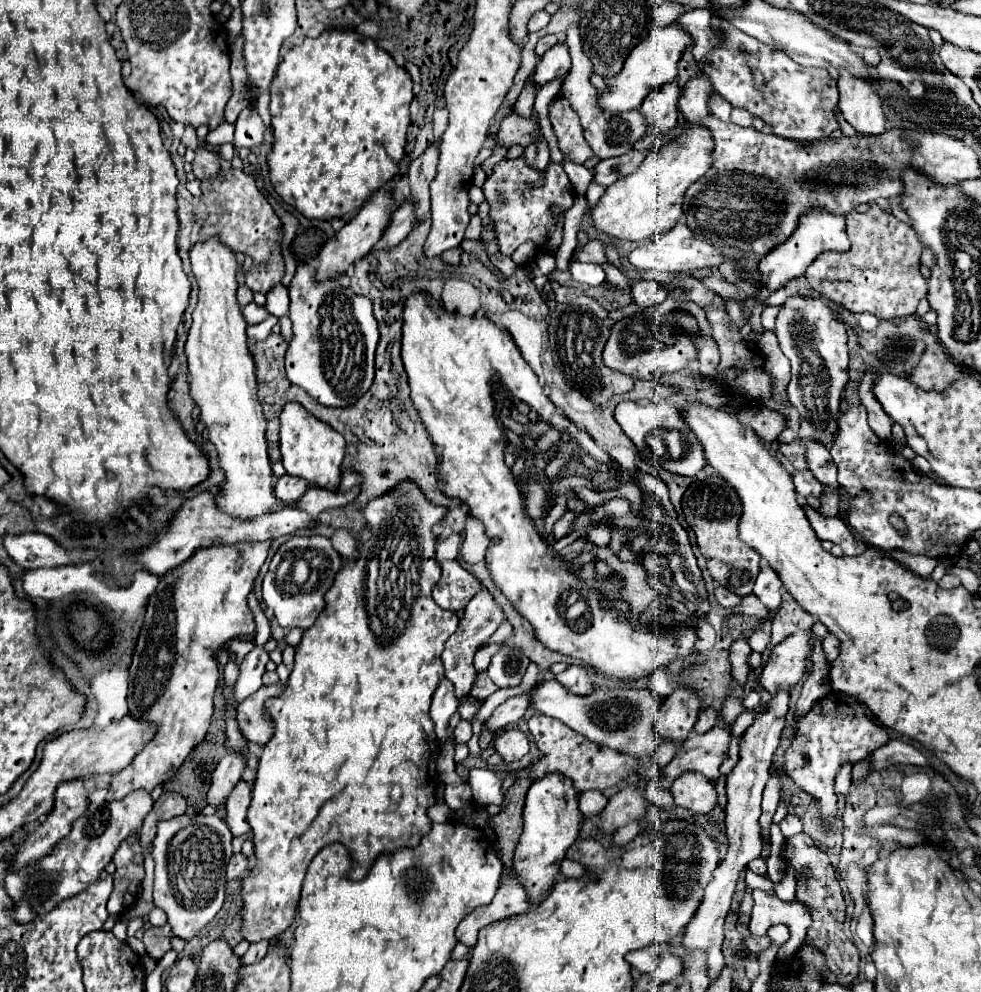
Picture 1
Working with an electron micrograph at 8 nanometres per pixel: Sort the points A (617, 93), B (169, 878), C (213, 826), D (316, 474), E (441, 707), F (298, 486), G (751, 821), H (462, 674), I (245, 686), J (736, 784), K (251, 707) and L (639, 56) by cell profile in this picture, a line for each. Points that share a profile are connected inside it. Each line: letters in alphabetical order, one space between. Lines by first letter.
A L
B C
D
E
F
G J
H
I
K

